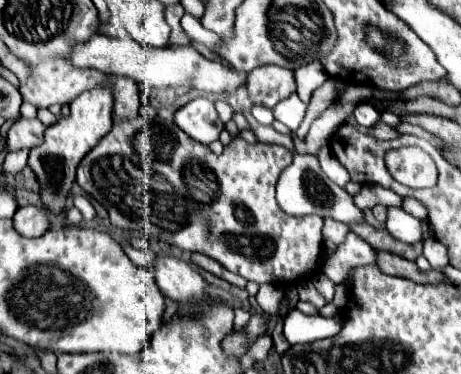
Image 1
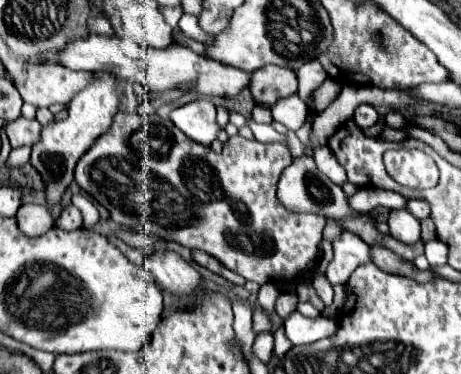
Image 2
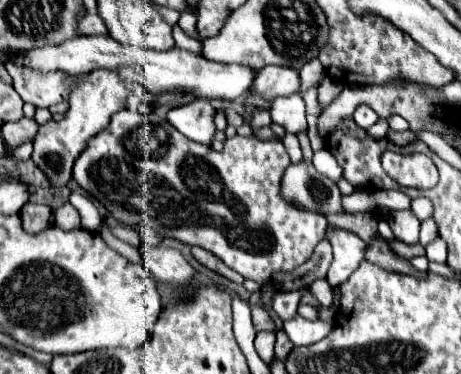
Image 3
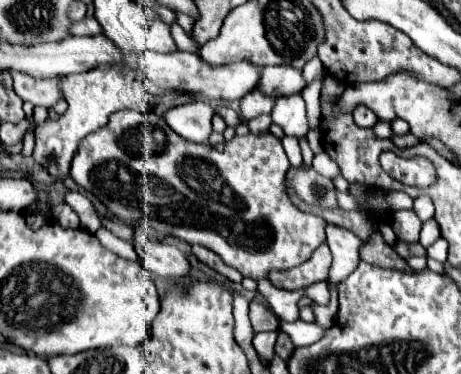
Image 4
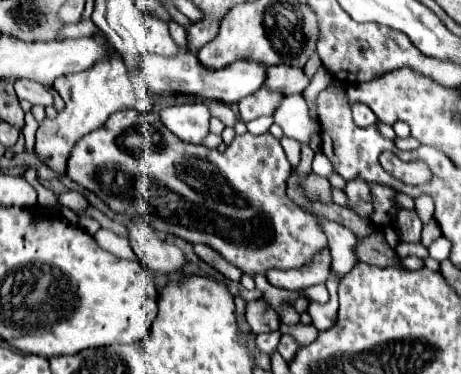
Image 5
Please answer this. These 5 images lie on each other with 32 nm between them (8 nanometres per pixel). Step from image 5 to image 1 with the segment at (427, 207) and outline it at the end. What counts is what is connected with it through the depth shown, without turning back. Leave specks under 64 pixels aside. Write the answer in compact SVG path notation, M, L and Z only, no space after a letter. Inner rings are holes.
M404 198L402 208L404 208L408 214L412 214L412 216L416 216L416 218L420 218L420 220L426 220L426 216L428 216L426 206L424 206L422 202L414 200L414 198Z

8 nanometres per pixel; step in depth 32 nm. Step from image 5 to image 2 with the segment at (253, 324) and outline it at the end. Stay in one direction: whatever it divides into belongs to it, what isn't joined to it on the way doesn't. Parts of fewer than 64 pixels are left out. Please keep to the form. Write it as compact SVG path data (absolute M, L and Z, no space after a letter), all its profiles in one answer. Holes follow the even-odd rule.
M254 308L254 312L252 312L252 324L254 324L254 332L256 334L272 330L272 322L270 322L268 314L264 310L260 310L260 308Z

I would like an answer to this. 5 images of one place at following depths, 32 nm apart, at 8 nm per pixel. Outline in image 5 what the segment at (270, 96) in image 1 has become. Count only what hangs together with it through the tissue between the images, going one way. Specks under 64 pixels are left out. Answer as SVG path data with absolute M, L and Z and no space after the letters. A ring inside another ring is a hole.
M280 64L268 68L268 82L264 82L264 88L290 96L290 94L302 94L308 84L310 78L304 74L302 68Z

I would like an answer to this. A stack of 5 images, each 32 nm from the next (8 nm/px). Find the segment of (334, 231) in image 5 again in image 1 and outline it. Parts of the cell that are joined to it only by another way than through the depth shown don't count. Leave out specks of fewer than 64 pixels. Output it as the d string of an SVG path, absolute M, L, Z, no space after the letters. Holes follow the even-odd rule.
M348 232L346 234L346 240L336 246L334 254L326 262L324 274L334 284L342 284L352 268L366 266L366 264L374 264L374 262L376 262L374 248L368 242L364 242L360 236Z

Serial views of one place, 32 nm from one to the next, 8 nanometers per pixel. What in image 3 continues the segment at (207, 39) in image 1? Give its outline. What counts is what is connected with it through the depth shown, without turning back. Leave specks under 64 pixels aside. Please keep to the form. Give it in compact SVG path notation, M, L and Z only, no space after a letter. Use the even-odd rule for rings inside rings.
M183 12L178 20L179 27L190 37L200 40L196 30L197 16L190 12Z

